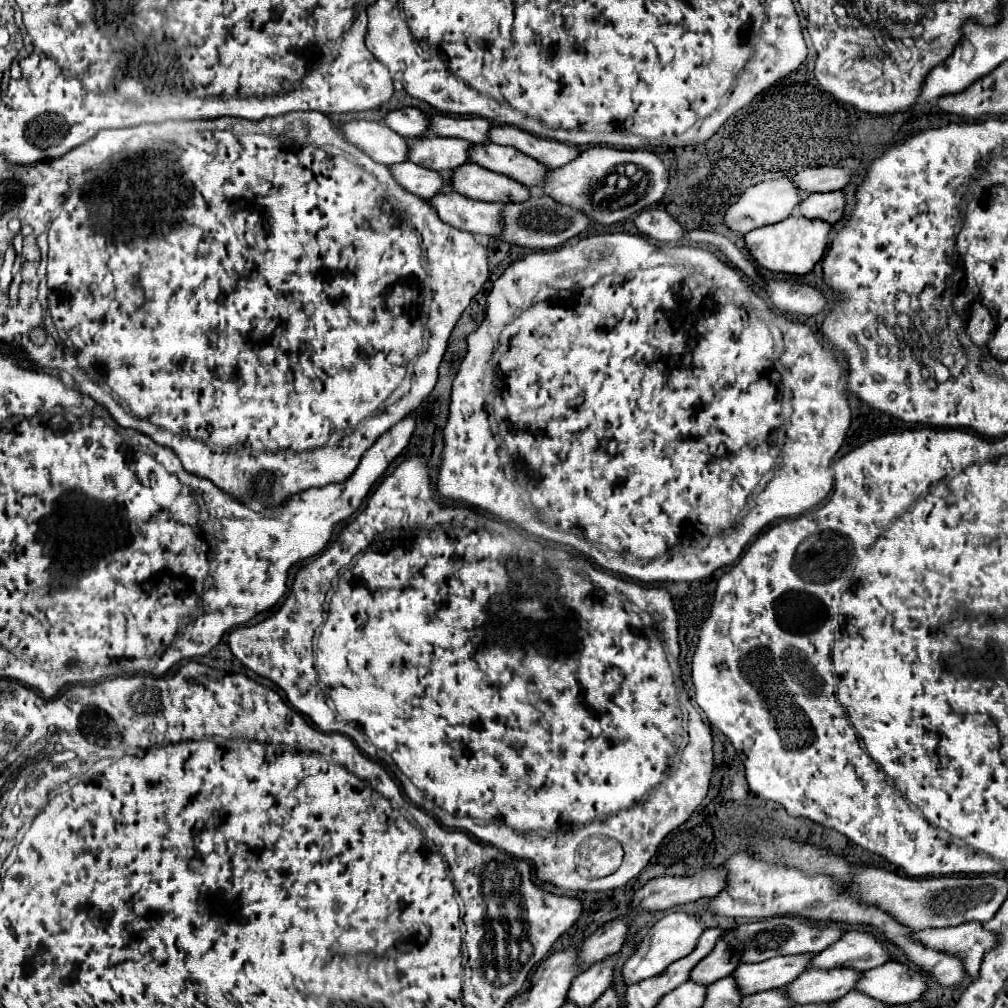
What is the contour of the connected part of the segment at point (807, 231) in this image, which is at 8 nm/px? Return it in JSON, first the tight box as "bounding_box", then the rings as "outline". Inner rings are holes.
{"bounding_box":[745,214,831,274],"outline":[[[793,214],[777,224],[761,226],[745,234],[745,242],[751,250],[751,256],[767,270],[773,272],[787,272],[787,274],[809,274],[817,262],[825,256],[827,238],[831,226],[825,220],[807,220],[805,216]],[[821,230],[821,232],[819,232]]]}

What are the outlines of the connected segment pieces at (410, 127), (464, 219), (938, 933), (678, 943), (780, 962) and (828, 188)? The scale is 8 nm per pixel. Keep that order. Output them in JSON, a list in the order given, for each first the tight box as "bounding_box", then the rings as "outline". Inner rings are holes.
[{"bounding_box":[383,108,431,138],"outline":[[[401,108],[389,112],[383,122],[403,138],[421,138],[429,132],[431,116],[423,114],[419,108]]]},{"bounding_box":[429,192,503,238],"outline":[[[457,192],[441,194],[429,200],[437,208],[437,214],[443,222],[471,232],[471,234],[487,234],[493,238],[499,238],[499,232],[503,232],[503,222],[499,222],[499,210],[503,212],[503,204],[491,204],[491,202],[477,202],[465,196],[459,196]]]},{"bounding_box":[915,922,999,978],"outline":[[[965,922],[949,928],[927,928],[917,932],[915,936],[919,942],[931,948],[939,948],[963,958],[965,970],[973,978],[979,978],[983,956],[999,944],[999,934],[985,930],[981,922]]]},{"bounding_box":[623,912,705,984],"outline":[[[669,912],[669,914],[665,914],[651,928],[651,932],[645,936],[645,940],[639,944],[637,952],[625,962],[625,966],[623,966],[625,982],[633,984],[633,982],[641,982],[645,978],[651,978],[655,974],[661,974],[675,960],[681,960],[683,956],[691,954],[703,932],[705,932],[705,926],[693,914],[687,914],[687,912]]]},{"bounding_box":[733,956,815,996],"outline":[[[777,956],[759,964],[739,964],[733,972],[739,988],[745,996],[763,992],[769,988],[781,988],[791,984],[801,972],[805,972],[815,956]]]},{"bounding_box":[795,166,853,192],"outline":[[[823,166],[823,168],[805,168],[795,174],[795,180],[805,192],[833,192],[843,190],[853,178],[853,172],[847,168]]]}]

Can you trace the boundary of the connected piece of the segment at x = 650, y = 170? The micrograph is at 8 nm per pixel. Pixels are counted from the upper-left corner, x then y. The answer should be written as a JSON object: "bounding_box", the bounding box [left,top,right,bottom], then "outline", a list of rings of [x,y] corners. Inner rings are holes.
{"bounding_box":[541,146,669,224],"outline":[[[593,146],[579,158],[549,172],[541,192],[561,204],[583,210],[591,220],[613,224],[639,214],[649,204],[661,200],[669,188],[669,176],[663,160],[649,150],[619,150],[611,146]]]}

